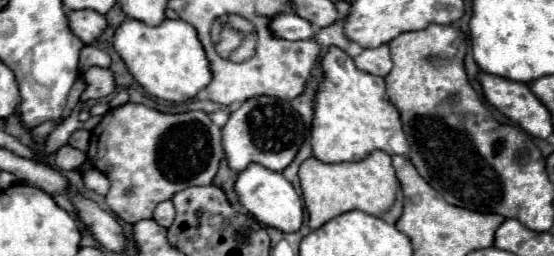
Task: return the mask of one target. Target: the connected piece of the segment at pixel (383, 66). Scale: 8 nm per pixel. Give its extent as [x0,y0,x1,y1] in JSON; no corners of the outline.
[354,46,392,76]

